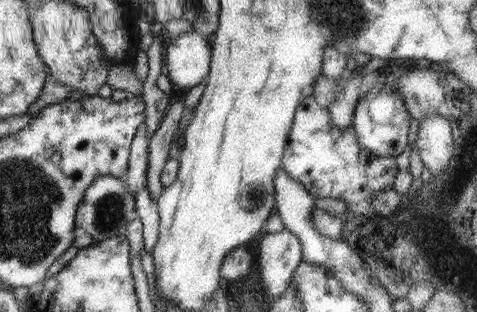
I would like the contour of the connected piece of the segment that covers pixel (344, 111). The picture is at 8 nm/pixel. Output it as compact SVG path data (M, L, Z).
M353 71L348 84L339 92L336 101L326 106L331 113L332 124L338 130L346 130L353 123L353 114L360 98L362 82L364 78Z

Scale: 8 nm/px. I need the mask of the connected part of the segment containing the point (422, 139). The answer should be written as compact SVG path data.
M436 113L419 120L415 146L422 162L434 176L444 169L454 154L452 131L450 119Z

